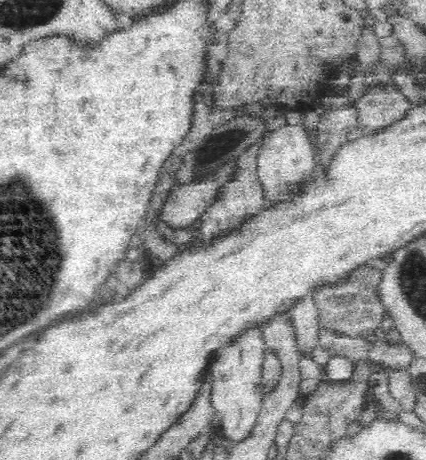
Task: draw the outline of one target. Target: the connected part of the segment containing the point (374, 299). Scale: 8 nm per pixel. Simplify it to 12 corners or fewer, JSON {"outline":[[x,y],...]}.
{"outline":[[365,263],[311,296],[320,328],[373,336],[382,270]]}

